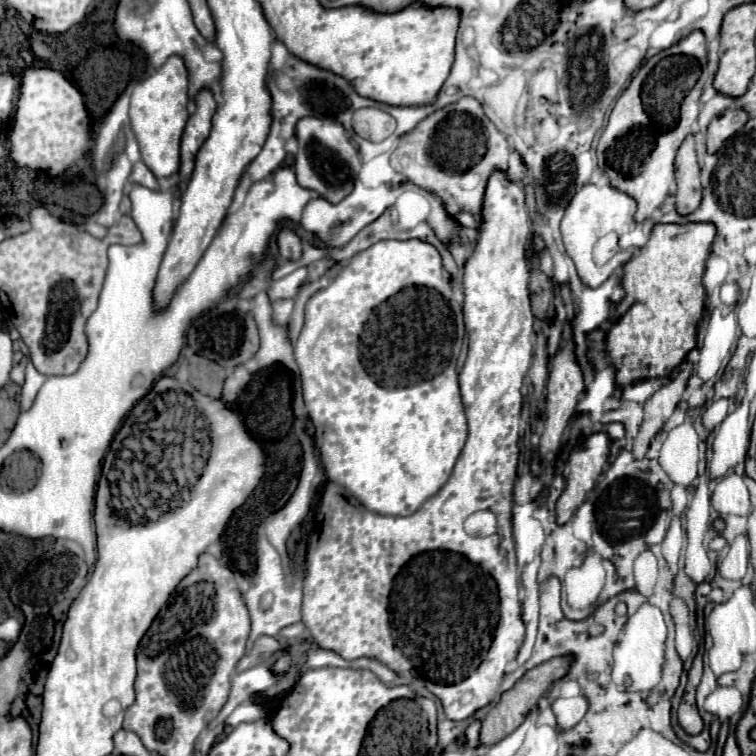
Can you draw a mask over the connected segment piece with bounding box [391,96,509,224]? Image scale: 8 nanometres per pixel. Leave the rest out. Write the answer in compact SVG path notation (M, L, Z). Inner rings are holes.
M471 96L435 110L411 132L399 136L399 146L391 152L391 166L397 172L405 174L407 180L415 186L441 198L445 206L453 206L459 212L471 214L477 224L481 224L483 190L487 186L487 180L495 170L507 172L507 162L507 138L485 116L481 102ZM403 156L409 158L407 166L401 162Z

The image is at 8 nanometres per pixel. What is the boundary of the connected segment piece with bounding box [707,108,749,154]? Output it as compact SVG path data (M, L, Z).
M737 108L737 110L725 110L721 116L713 118L707 130L707 152L715 154L721 148L721 144L733 136L739 128L745 126L747 122L747 112Z

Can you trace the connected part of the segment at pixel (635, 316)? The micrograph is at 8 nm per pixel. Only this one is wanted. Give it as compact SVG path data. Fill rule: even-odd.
M687 222L687 224L655 224L649 236L649 242L639 250L637 256L633 256L625 266L623 266L623 286L627 288L627 296L617 304L617 318L613 328L607 334L607 350L609 350L609 358L617 370L617 384L621 388L625 388L627 384L635 384L639 380L645 378L655 378L655 376L669 376L673 372L675 366L679 366L685 356L695 348L695 338L697 338L697 322L703 314L705 308L705 286L703 286L703 272L705 272L705 262L709 258L711 252L711 244L715 238L715 226L711 222Z

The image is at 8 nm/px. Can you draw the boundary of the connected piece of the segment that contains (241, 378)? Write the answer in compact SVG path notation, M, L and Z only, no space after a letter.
M237 366L237 368L227 376L227 380L225 380L221 400L223 400L225 404L233 404L235 398L239 396L239 392L249 384L249 380L251 380L251 374L247 372L247 368L245 368L245 366Z

